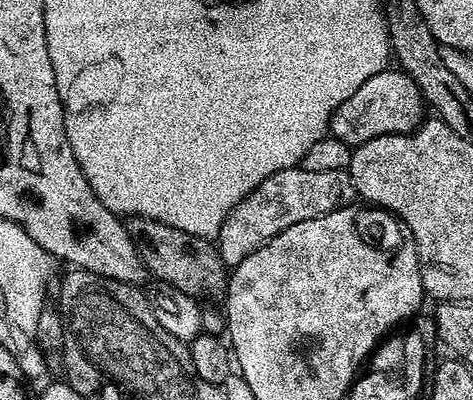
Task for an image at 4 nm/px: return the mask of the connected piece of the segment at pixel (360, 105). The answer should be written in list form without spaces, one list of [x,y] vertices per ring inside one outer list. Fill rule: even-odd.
[[[387,69],[368,77],[336,113],[330,118],[329,134],[346,142],[350,148],[385,135],[408,135],[417,131],[423,122],[424,100],[422,90],[412,77],[401,69]],[[394,70],[394,71],[393,71]]]

